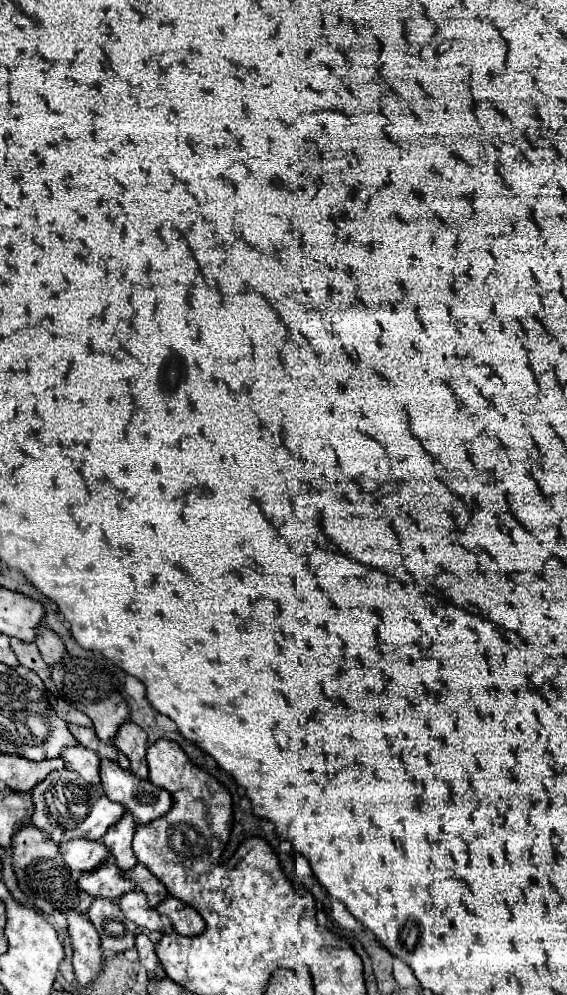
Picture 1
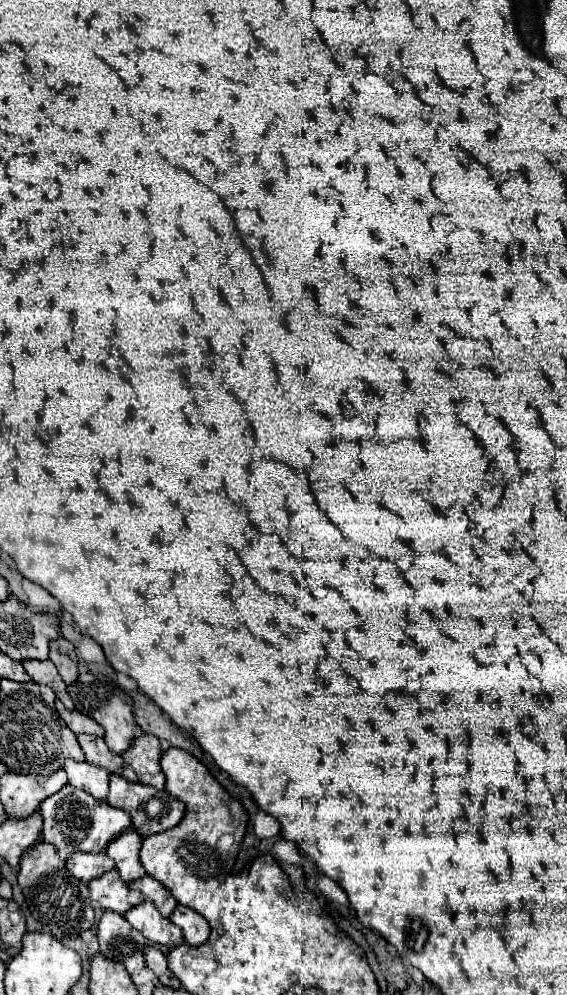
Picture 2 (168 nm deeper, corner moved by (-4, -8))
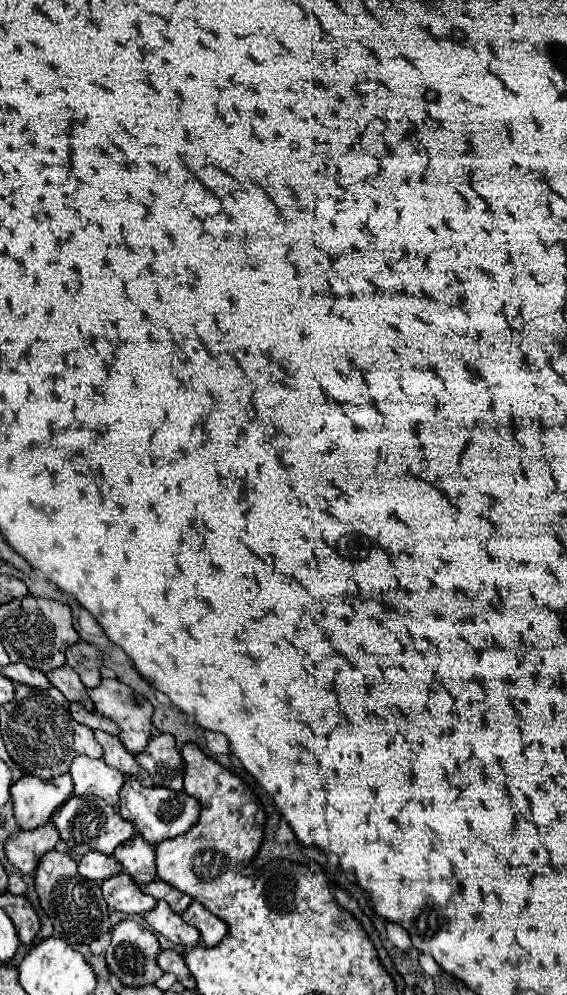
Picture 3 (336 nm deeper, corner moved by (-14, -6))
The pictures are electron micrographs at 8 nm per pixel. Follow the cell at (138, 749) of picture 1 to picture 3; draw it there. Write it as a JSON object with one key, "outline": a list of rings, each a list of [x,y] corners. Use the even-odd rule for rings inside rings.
{"outline":[[[154,734],[146,750],[136,756],[136,762],[150,772],[156,786],[182,790],[184,780],[182,754],[176,748],[172,734]]]}

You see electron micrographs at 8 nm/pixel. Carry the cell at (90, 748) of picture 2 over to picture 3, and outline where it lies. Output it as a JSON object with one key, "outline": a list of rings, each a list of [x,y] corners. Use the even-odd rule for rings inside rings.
{"outline":[[[102,730],[94,732],[94,736],[96,736],[96,742],[98,742],[98,744],[102,746],[102,750],[104,750],[102,760],[104,760],[108,766],[118,768],[118,770],[120,770],[122,774],[126,774],[126,776],[136,776],[144,786],[152,786],[152,780],[150,780],[148,772],[136,764],[134,756],[132,756],[128,750],[124,750],[124,746],[122,746],[122,742],[120,742],[118,736],[110,736],[110,734],[102,732]]]}

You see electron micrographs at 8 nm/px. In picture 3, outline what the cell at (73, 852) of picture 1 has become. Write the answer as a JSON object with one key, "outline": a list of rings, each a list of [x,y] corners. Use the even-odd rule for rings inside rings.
{"outline":[[[88,852],[82,856],[78,864],[78,874],[88,880],[106,880],[120,872],[122,872],[122,864],[114,856],[102,852]]]}

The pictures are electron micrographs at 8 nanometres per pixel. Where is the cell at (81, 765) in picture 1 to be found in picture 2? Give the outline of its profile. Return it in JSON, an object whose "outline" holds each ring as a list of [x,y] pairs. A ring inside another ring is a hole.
{"outline":[[[66,760],[64,770],[68,774],[68,784],[72,784],[74,788],[86,790],[96,800],[106,800],[110,774],[104,768],[96,768],[92,764],[88,764],[88,762]]]}

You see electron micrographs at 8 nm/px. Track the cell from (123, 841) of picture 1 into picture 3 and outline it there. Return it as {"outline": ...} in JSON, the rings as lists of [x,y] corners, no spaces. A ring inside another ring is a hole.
{"outline":[[[138,832],[130,842],[124,842],[114,850],[114,858],[124,866],[124,870],[134,878],[136,884],[156,880],[156,864],[154,864],[154,846],[146,842]]]}

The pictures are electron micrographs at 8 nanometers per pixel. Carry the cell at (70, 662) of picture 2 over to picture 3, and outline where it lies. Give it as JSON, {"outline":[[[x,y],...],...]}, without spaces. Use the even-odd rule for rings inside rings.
{"outline":[[[78,640],[76,644],[70,644],[66,650],[66,664],[72,666],[86,688],[94,688],[100,684],[100,650],[94,644],[88,644],[84,640]]]}

